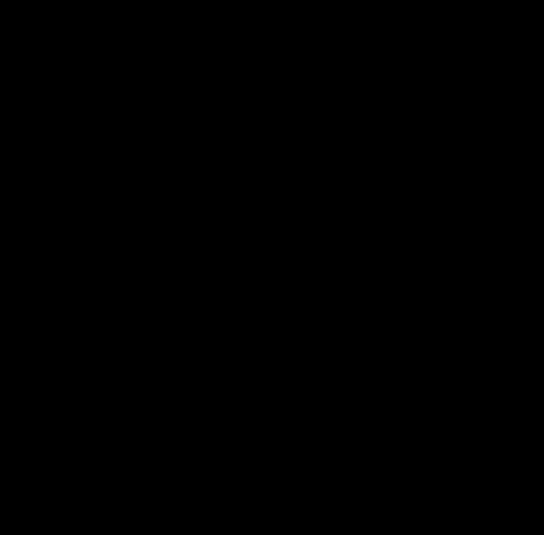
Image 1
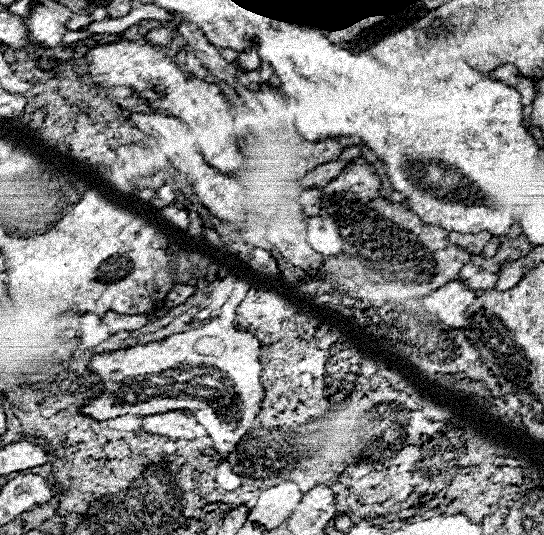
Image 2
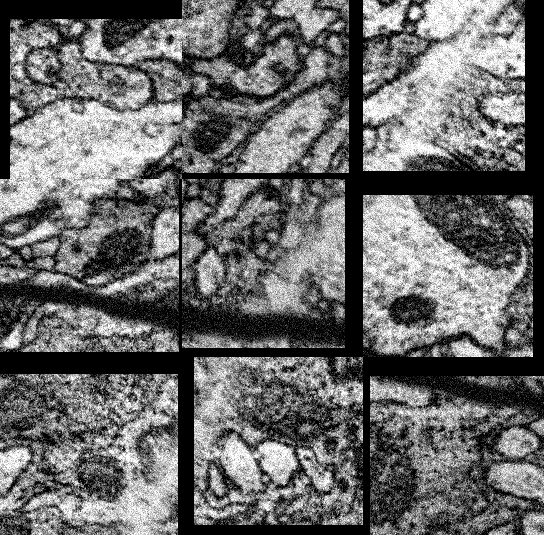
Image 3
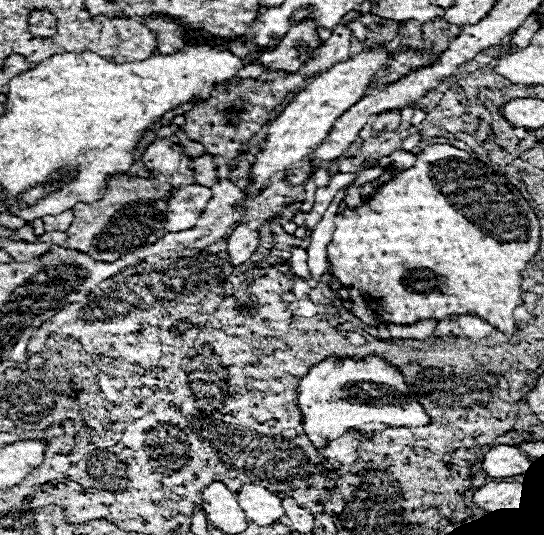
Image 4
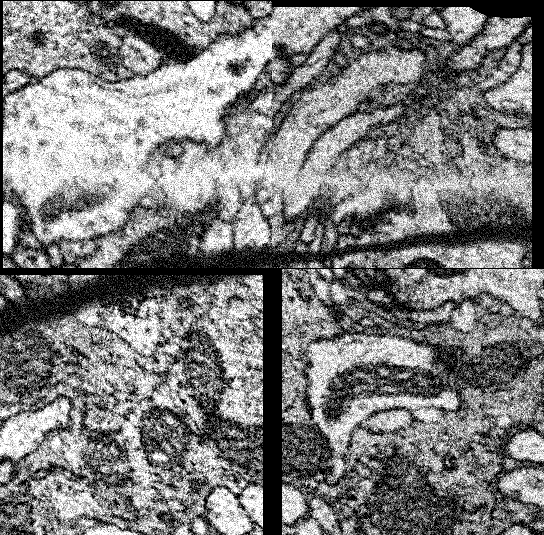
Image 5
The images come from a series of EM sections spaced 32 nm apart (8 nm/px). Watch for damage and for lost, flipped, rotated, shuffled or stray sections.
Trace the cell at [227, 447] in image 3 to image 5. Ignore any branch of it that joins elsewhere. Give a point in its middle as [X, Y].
[225, 515]

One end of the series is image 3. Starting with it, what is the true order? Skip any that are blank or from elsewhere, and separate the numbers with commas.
3, 4, 5, 2

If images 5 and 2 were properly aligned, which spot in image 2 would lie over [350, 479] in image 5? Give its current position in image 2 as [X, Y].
[210, 482]

